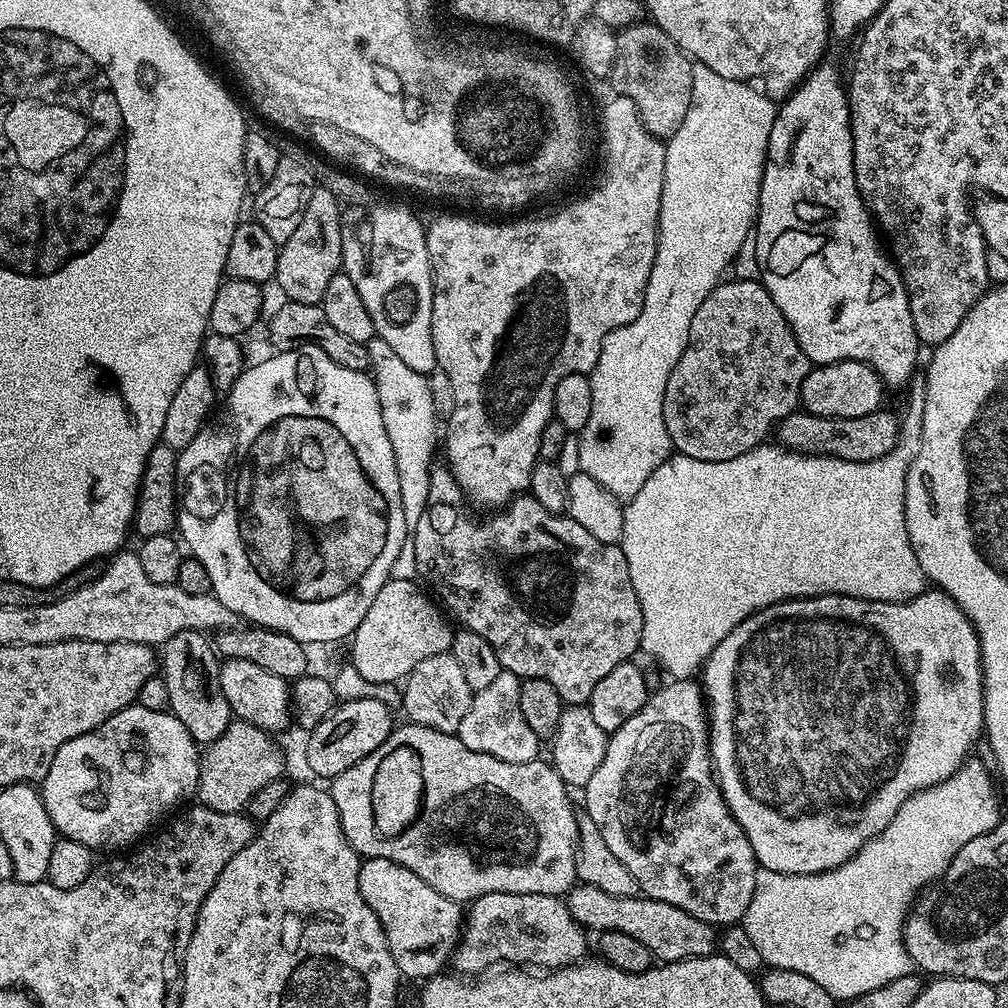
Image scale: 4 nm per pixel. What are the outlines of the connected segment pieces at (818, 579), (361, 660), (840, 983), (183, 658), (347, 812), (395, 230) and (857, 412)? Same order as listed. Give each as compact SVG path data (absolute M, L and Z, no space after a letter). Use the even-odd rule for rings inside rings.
M919 399L910 401L908 413L902 416L900 441L896 443L894 450L890 450L890 454L870 462L850 462L837 456L809 456L775 443L772 445L772 442L765 442L746 454L738 454L738 458L722 462L706 462L679 454L669 456L666 462L662 462L662 466L658 466L658 470L654 470L654 474L650 474L650 478L646 478L646 486L642 486L642 490L638 490L638 494L634 494L634 498L624 504L619 545L622 554L626 554L626 566L630 566L630 582L634 582L634 594L638 594L638 602L642 606L641 649L654 656L669 672L669 677L692 678L703 669L710 653L716 649L718 642L722 642L722 638L726 638L726 634L730 634L730 630L734 630L734 626L779 600L801 600L807 596L838 594L878 602L902 602L922 594L926 590L926 577L906 530L904 491L906 474L912 467L912 460L918 454L922 442L923 413L924 406Z
M389 579L385 583L373 605L366 612L366 617L359 623L358 630L353 633L352 657L350 662L358 673L372 683L397 683L407 677L407 674L422 662L423 658L449 651L455 636L454 628L444 618L445 613L417 587L413 580Z
M975 758L965 760L956 773L950 778L946 778L941 784L923 788L921 792L916 792L910 798L906 798L906 802L902 802L902 806L894 814L894 818L886 826L886 830L882 830L879 836L864 843L850 859L842 862L842 866L838 866L834 870L826 870L818 874L787 876L781 872L760 868L757 871L756 881L754 882L754 898L750 898L750 906L746 910L742 923L746 934L750 934L750 942L754 942L754 947L758 949L758 954L762 954L765 965L768 968L798 970L798 974L806 974L806 978L814 978L814 982L818 982L818 986L822 986L822 990L829 992L838 1002L847 1002L853 1000L855 996L866 994L870 990L878 990L882 986L886 986L886 982L894 982L894 978L913 975L914 965L904 945L904 926L908 913L913 907L912 899L920 891L921 895L925 889L939 881L940 877L944 875L944 871L950 866L950 862L954 862L954 854L958 854L958 850L962 850L962 846L966 846L966 842L974 842L974 838L994 830L994 826L1000 823L1002 819L1000 806L996 802L996 792L992 788L993 773L989 772L984 770L982 761L975 760Z
M186 630L170 638L162 646L162 675L166 682L166 691L170 694L169 709L178 718L178 722L182 722L186 730L190 730L200 746L210 745L222 738L234 719L232 708L226 702L226 694L222 694L221 663L213 641L203 632Z
M404 722L401 728L400 725L393 727L390 738L386 738L386 742L382 742L382 746L378 746L378 750L374 750L374 754L362 758L362 762L350 766L350 770L335 777L331 781L330 791L334 798L334 806L338 806L342 830L346 834L350 846L354 846L354 850L359 852L361 857L390 858L390 862L398 862L402 866L406 866L406 870L414 870L414 874L418 874L418 878L422 878L422 882L434 886L434 890L438 890L438 894L446 894L446 898L457 902L471 902L482 894L494 894L495 892L563 897L571 892L577 883L576 854L580 842L580 822L578 812L572 809L572 800L568 797L570 795L568 785L556 773L551 763L544 761L543 764L542 761L543 759L537 758L530 762L502 762L490 754L478 754L478 750L470 750L462 743L459 735L434 730L430 726ZM396 768L424 768L424 780L428 780L428 804L424 804L424 816L420 816L420 824L416 824L416 828L412 828L412 832L404 832L404 836L400 836L400 840L392 840L392 844L384 844L384 828L380 828L380 824L384 824L384 820L376 820L376 816L385 815L384 800L380 800L380 796L384 796L384 792L380 792L380 788L376 788L376 800L372 800L372 784L384 784L384 780L396 780Z
M376 204L368 212L368 220L364 220L356 228L357 244L352 242L344 245L344 263L342 270L350 278L350 282L354 282L358 294L362 297L362 302L366 306L366 310L370 310L370 322L374 322L374 330L379 339L384 340L394 350L394 354L398 354L398 358L402 358L402 362L406 362L406 366L410 366L410 370L418 370L425 374L432 374L437 371L438 365L436 355L434 354L434 338L432 337L432 263L430 262L430 254L426 246L426 224L420 221L410 209L404 204Z
M839 360L813 367L806 374L800 391L803 411L822 418L862 418L881 411L886 385L880 375L861 360Z

